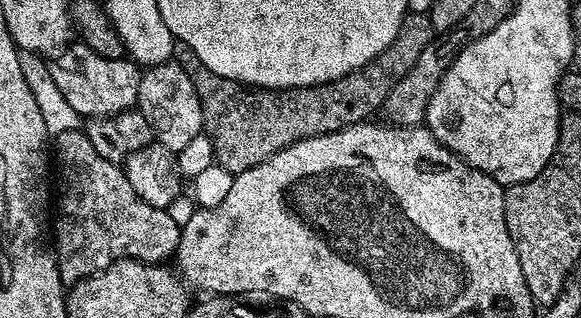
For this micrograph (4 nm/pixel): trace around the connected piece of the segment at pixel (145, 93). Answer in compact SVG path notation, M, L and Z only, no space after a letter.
M176 61L160 63L142 70L136 110L141 111L147 121L151 121L156 142L162 143L174 153L187 149L187 145L191 145L191 141L202 134L205 126L199 93L191 77L187 77L185 70Z

